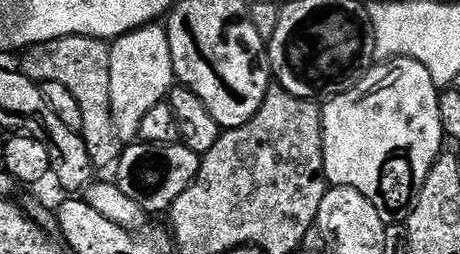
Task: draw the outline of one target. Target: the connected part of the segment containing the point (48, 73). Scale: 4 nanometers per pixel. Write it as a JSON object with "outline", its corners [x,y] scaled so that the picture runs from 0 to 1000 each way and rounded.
{"outline":[[[154,134],[141,150],[120,150],[107,165],[85,165],[80,181],[65,181],[50,201],[52,228],[39,248],[41,272],[72,323],[115,323],[139,335],[157,374],[161,394],[170,394],[170,425],[178,425],[178,472],[183,508],[178,539],[187,583],[196,598],[196,630],[202,657],[235,654],[250,657],[261,630],[265,563],[252,539],[248,472],[243,469],[243,398],[239,394],[239,181],[233,161],[215,150],[196,150],[178,134]]]}

